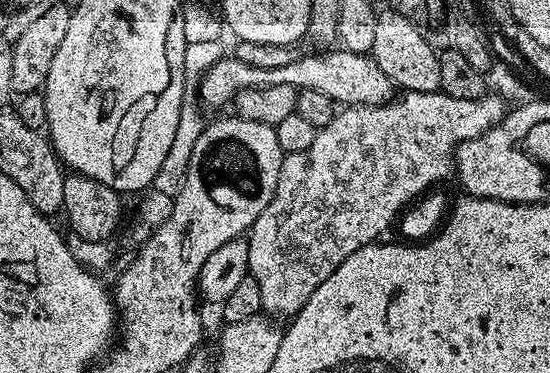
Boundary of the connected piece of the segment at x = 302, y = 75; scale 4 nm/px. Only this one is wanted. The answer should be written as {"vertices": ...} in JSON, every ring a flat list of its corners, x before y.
{"vertices":[[330,49,318,54,322,55,299,54,292,65,280,69,256,69,252,65,244,65,244,61,240,61,237,57,223,57,208,68,198,86,198,94,210,107,222,107,225,103,227,106,238,91,268,85,320,89,320,93,328,93,328,97,332,97,335,104,342,107,371,107,389,103,395,98,394,82,384,73,384,69,380,69,380,65,376,65,376,61,370,55,341,49]]}

